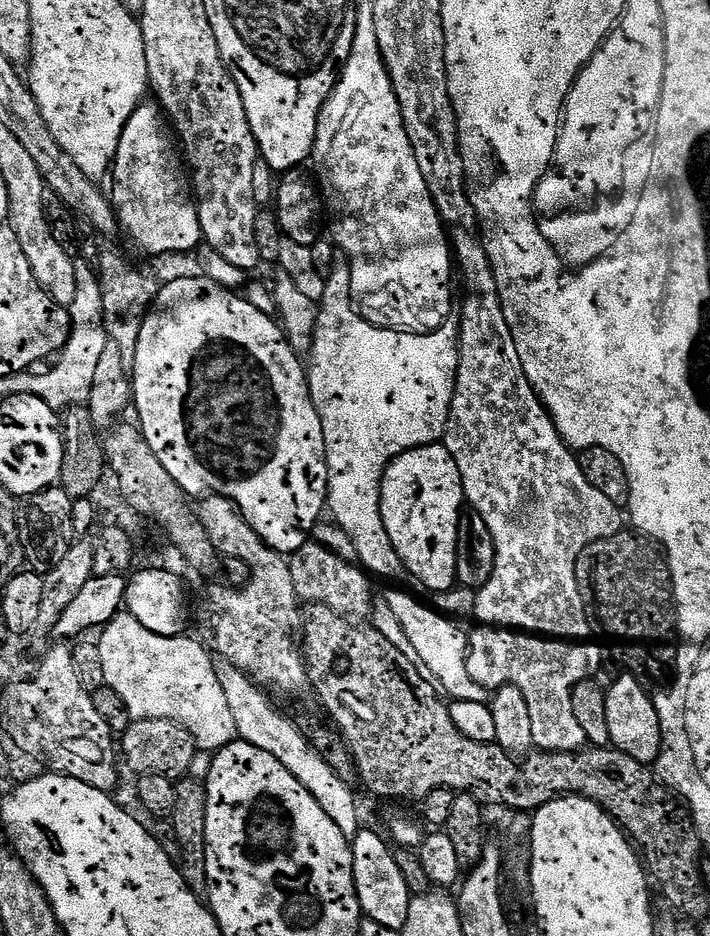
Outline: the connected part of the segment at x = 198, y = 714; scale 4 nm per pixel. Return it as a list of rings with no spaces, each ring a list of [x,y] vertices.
[[[127,610],[121,611],[108,624],[104,625],[100,636],[100,672],[104,675],[103,683],[108,685],[110,690],[114,690],[125,703],[126,710],[129,711],[132,720],[153,720],[154,718],[162,718],[163,720],[173,720],[181,724],[186,730],[190,730],[190,734],[194,738],[197,749],[208,751],[208,754],[215,754],[220,749],[231,744],[233,740],[237,739],[236,727],[234,726],[234,714],[230,714],[230,706],[226,703],[226,693],[223,692],[222,686],[218,683],[218,674],[214,674],[214,666],[212,665],[213,657],[210,655],[207,648],[200,643],[199,639],[192,640],[188,634],[174,637],[162,637],[158,634],[151,633],[150,630],[142,626],[131,613]]]

